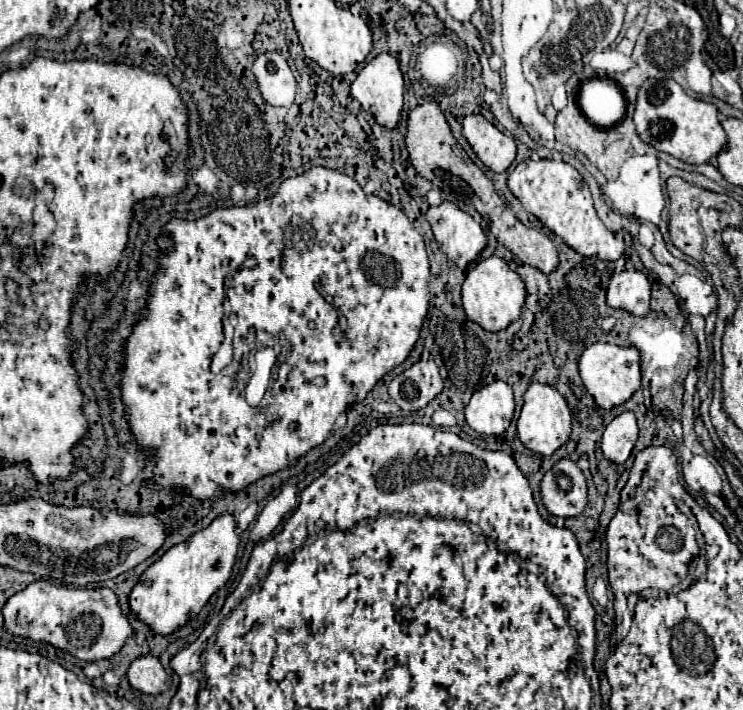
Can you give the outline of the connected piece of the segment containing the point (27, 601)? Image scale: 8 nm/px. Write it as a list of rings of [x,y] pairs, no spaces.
[[[37,580],[7,600],[3,618],[7,632],[49,642],[81,660],[111,658],[123,648],[127,638],[133,636],[119,598],[109,588],[69,588],[65,584],[57,586],[47,580]]]

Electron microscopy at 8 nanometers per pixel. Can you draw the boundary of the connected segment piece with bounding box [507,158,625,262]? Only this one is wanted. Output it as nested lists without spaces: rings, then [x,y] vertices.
[[[523,160],[515,166],[507,180],[513,196],[523,204],[523,208],[535,214],[553,234],[557,234],[567,246],[571,246],[581,256],[597,256],[605,262],[615,262],[625,252],[625,242],[615,238],[615,234],[599,220],[589,186],[581,174],[561,160]]]

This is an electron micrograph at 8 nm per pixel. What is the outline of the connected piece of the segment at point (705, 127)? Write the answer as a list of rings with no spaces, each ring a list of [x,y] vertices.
[[[673,78],[645,80],[639,90],[633,122],[643,142],[687,164],[709,164],[711,158],[715,158],[727,144],[727,134],[719,122],[715,104],[689,98]]]

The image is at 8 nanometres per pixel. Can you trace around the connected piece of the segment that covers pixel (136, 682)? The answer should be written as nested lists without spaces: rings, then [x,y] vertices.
[[[139,656],[127,670],[129,684],[145,694],[161,694],[171,686],[171,676],[155,656]]]

